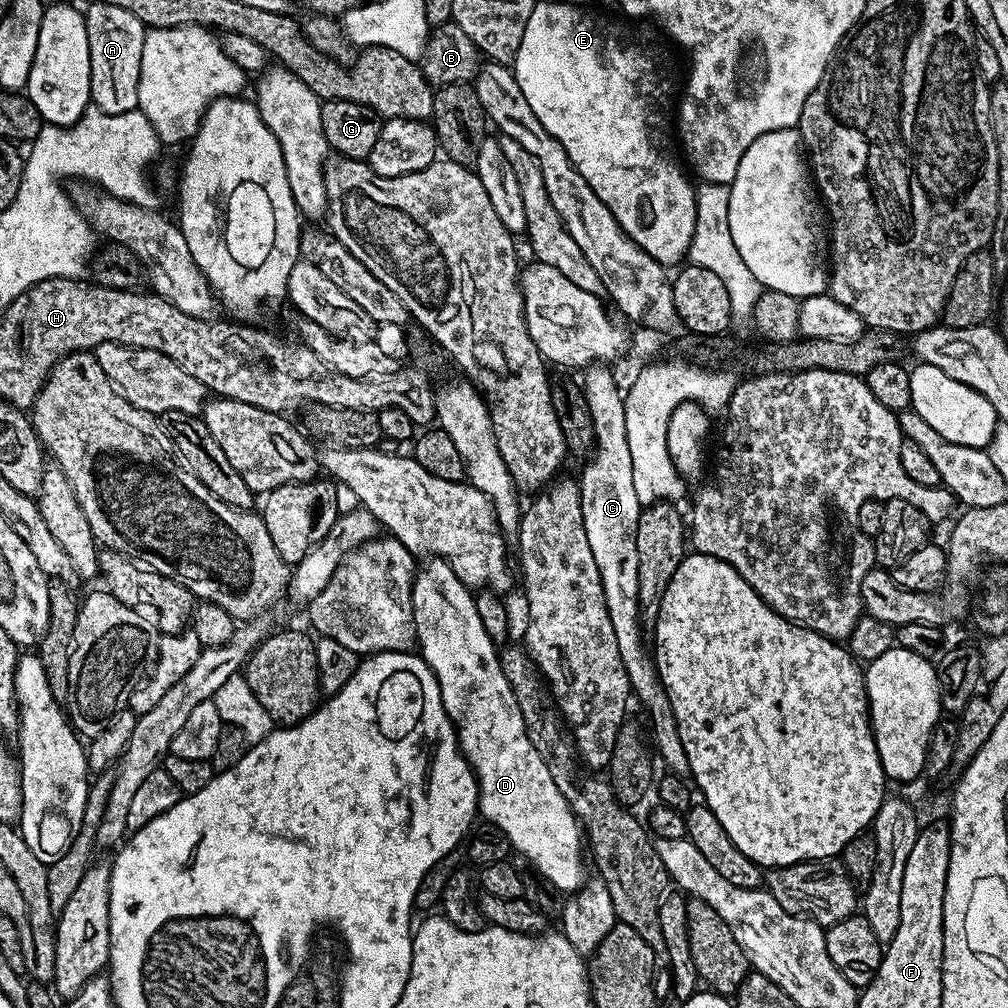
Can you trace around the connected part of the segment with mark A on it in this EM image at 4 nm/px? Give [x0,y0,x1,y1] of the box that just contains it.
[84,2,146,114]

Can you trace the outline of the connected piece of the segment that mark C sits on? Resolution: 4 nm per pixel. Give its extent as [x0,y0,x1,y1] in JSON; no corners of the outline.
[578,365,688,774]

